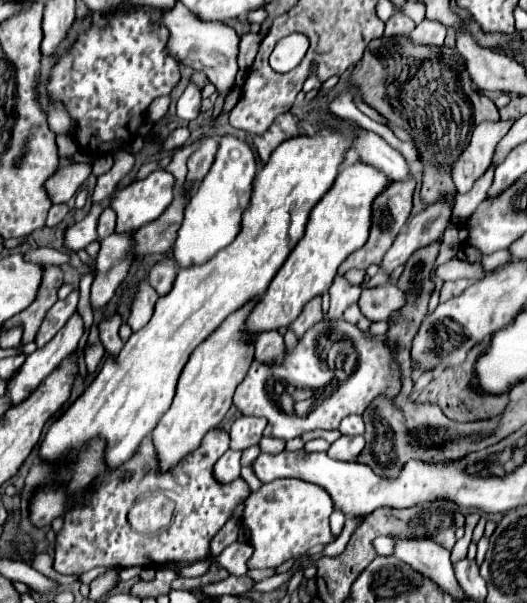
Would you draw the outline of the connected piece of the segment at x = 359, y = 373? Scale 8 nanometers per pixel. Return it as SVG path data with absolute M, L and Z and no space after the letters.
M320 321L316 323L296 345L292 353L286 353L282 365L264 365L254 363L246 373L244 381L238 385L234 395L234 405L244 415L266 417L268 425L264 429L266 437L276 439L294 439L300 437L302 431L310 429L336 429L340 421L350 413L362 413L370 401L378 395L396 395L400 391L400 373L394 363L388 347L380 339L372 339L364 335L358 327L346 321Z

